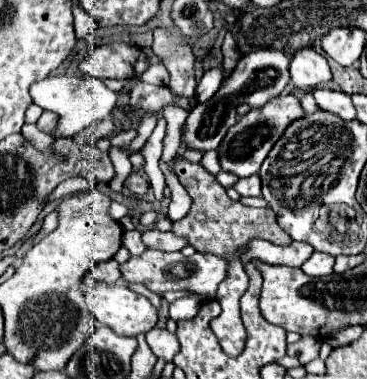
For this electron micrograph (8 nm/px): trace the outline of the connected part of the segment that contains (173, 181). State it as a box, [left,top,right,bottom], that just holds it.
[160,160,191,222]

